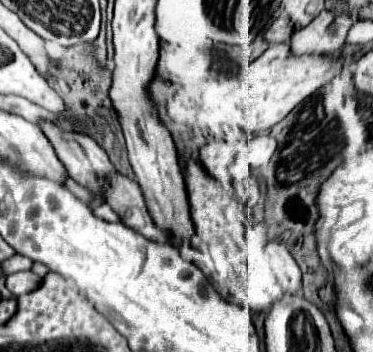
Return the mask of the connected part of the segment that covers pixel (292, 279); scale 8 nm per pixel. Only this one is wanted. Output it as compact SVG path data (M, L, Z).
M268 242L266 252L268 252L276 280L282 286L284 294L296 294L302 282L302 274L300 274L296 260L290 256L290 252L284 246L278 246L278 242Z

